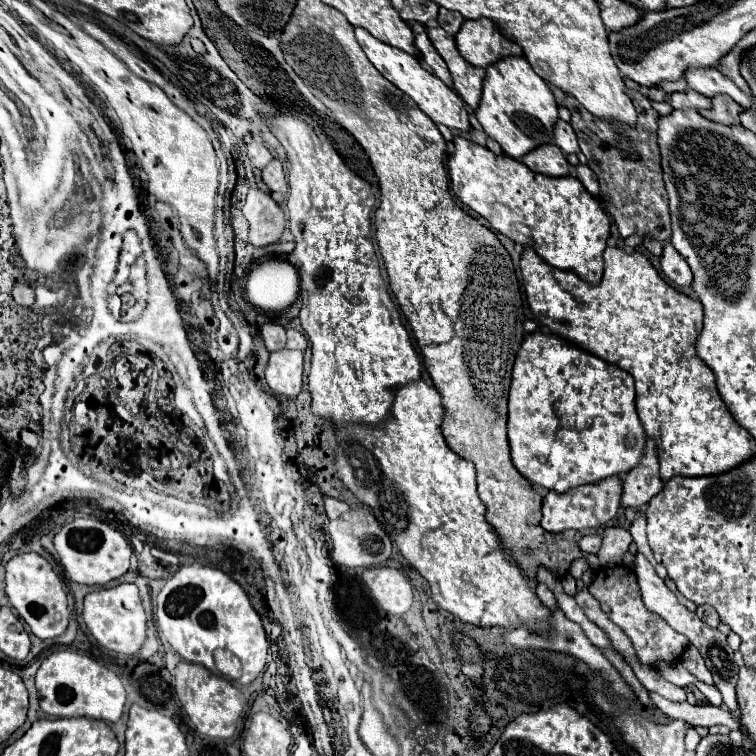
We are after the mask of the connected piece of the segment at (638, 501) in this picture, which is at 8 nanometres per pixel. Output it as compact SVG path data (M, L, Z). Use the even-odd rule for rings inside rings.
M654 440L646 442L644 456L636 468L632 468L626 474L624 480L624 494L622 494L622 506L644 506L662 490L664 482L658 474L658 458L656 458L656 446Z

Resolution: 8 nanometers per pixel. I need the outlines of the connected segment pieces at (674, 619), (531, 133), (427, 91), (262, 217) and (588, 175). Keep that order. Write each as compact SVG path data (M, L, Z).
M638 554L636 560L634 560L634 572L638 574L638 584L640 584L642 600L644 600L646 608L652 610L652 612L656 612L658 616L662 616L676 632L684 634L684 636L688 638L688 642L700 650L702 658L706 660L708 670L710 670L712 676L714 676L714 686L720 690L720 694L722 694L722 698L724 698L724 704L730 708L730 712L738 712L738 700L736 700L736 690L734 690L734 686L736 686L736 668L738 668L738 666L736 666L736 662L734 662L734 652L732 652L732 648L728 646L726 636L724 636L720 630L716 630L716 628L710 628L710 630L708 630L708 626L696 616L696 612L690 612L686 606L682 606L682 604L678 602L676 594L670 592L668 586L664 584L664 580L656 574L656 570L652 568L652 564L650 564L644 556L640 556L640 554Z
M524 56L502 58L486 68L482 98L474 112L484 132L494 138L504 154L520 160L532 148L554 142L554 124L558 122L558 106L548 84L530 68Z
M354 28L354 32L356 32L358 44L362 46L364 54L368 56L368 60L376 66L376 70L378 70L386 80L390 80L396 88L400 88L404 94L408 94L408 96L418 104L418 108L420 108L426 116L430 116L430 120L432 120L434 124L444 124L444 126L448 126L450 130L462 130L462 132L468 132L468 130L470 130L468 112L466 112L466 108L464 108L462 98L460 98L454 90L450 90L440 78L436 78L434 74L426 72L414 56L410 56L410 54L398 50L398 48L392 48L392 46L380 42L380 40L376 40L376 38L374 38L372 34L368 34L364 28Z
M252 188L248 198L242 206L242 214L250 224L250 244L252 246L268 246L280 240L284 232L284 212L282 208L270 198L270 194Z
M578 164L578 166L576 166L576 178L584 184L584 188L586 188L592 196L598 196L598 180L596 180L596 174L594 174L586 164Z

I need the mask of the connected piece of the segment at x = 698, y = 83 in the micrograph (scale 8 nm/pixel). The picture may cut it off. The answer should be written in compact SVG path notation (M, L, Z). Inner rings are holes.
M690 68L686 72L686 82L692 90L696 90L708 98L712 98L716 94L728 94L744 110L750 110L750 98L736 84L732 84L732 80L728 80L724 74L720 74L716 68Z

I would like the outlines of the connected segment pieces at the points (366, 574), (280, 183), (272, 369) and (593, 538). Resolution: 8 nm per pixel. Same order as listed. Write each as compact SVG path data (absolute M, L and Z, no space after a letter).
M376 566L362 572L370 597L380 611L402 616L412 606L412 586L404 572L396 568Z
M276 158L262 170L262 180L272 192L282 192L282 194L288 192L288 182L286 182L286 176L284 176L282 162L276 160Z
M288 348L276 350L270 354L270 362L266 368L266 382L274 392L294 398L302 390L302 368L304 368L304 356L300 350L288 350Z
M590 534L590 536L584 536L580 540L580 548L584 552L592 552L592 554L596 554L600 550L600 544L602 544L602 536L600 534Z

